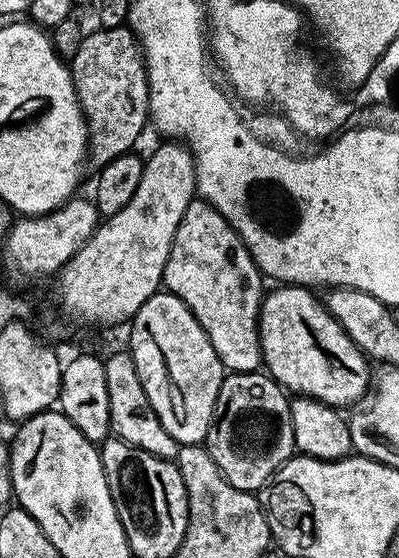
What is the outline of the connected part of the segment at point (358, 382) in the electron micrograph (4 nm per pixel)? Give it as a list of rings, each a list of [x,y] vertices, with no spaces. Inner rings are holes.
[[[277,286],[274,292],[266,291],[261,302],[261,313],[257,315],[257,333],[261,343],[261,362],[286,393],[310,396],[312,400],[322,400],[335,409],[345,410],[348,404],[357,406],[366,399],[371,388],[371,361],[364,352],[347,338],[347,330],[331,318],[320,299],[312,296],[305,286]]]

